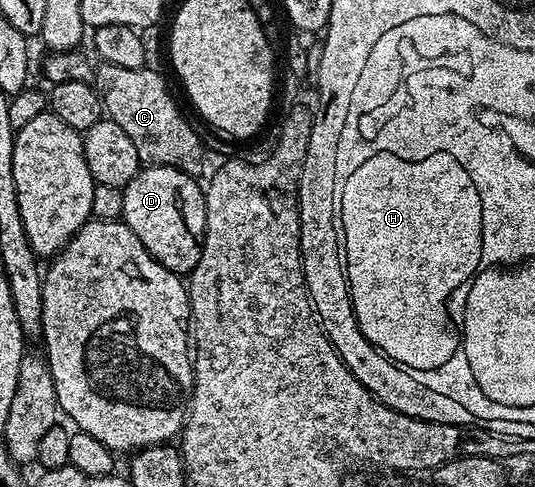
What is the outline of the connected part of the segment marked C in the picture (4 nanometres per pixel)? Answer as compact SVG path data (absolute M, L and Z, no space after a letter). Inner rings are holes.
M100 62L96 66L96 86L102 96L102 104L106 116L113 120L128 134L129 139L136 146L140 162L147 165L158 165L177 168L187 175L198 176L203 167L205 151L198 133L181 113L164 77L157 71L144 65L135 69L124 69L119 65Z

